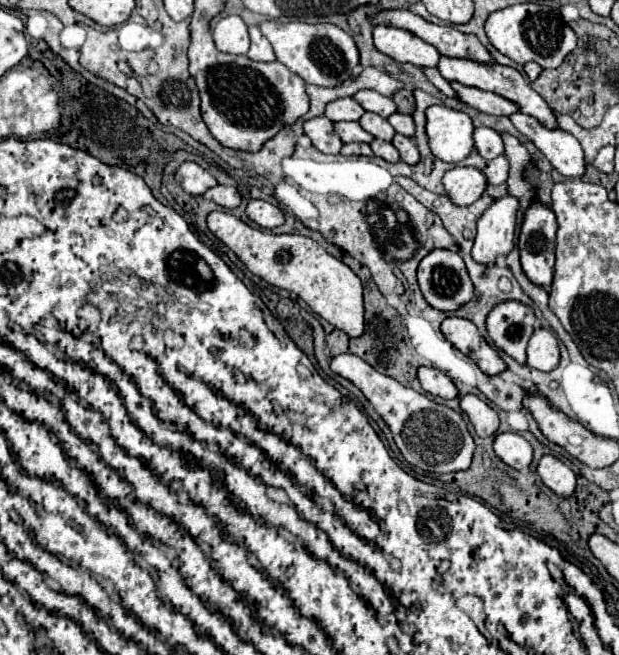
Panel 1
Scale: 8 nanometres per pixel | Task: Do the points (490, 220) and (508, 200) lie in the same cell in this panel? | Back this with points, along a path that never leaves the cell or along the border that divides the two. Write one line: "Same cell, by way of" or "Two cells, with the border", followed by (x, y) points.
Same cell, by way of (498, 212)

